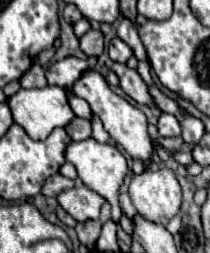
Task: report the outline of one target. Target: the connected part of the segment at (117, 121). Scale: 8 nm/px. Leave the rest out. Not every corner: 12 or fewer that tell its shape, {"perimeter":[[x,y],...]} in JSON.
{"perimeter":[[87,70],[73,94],[89,102],[121,150],[151,166],[153,144],[139,108]]}

